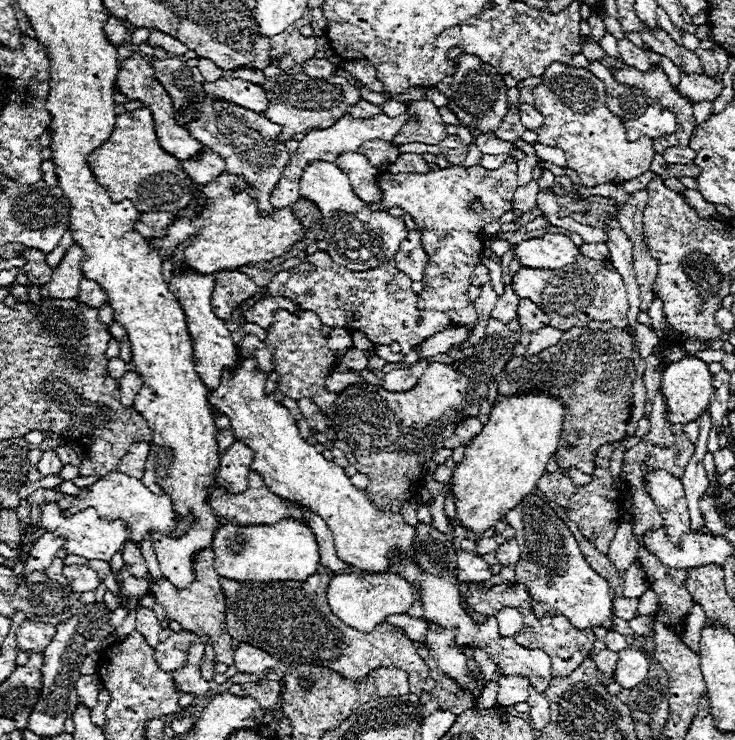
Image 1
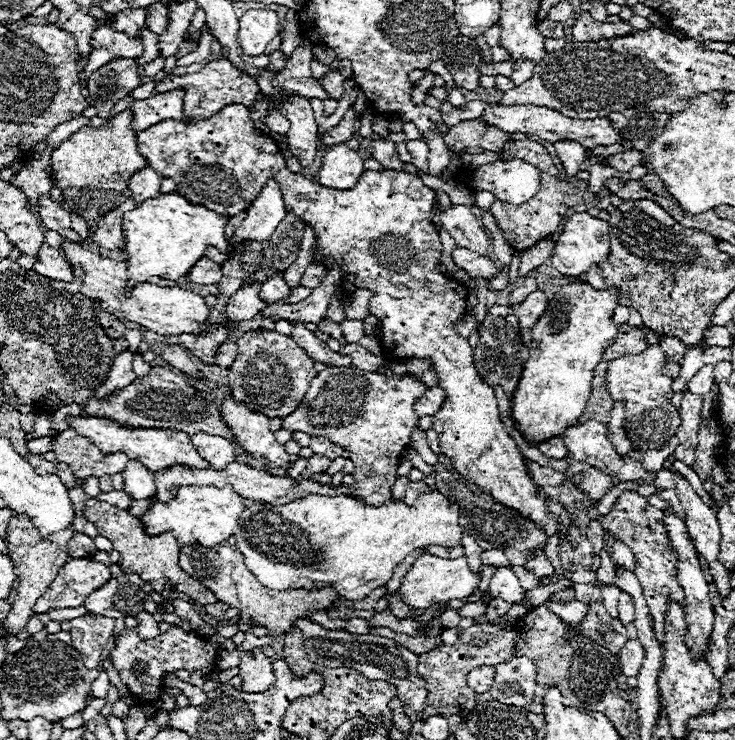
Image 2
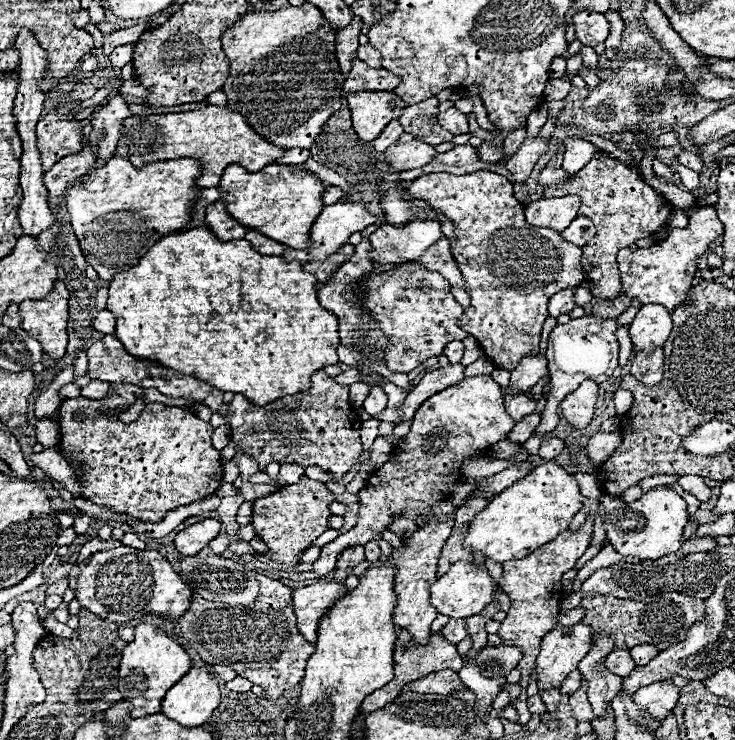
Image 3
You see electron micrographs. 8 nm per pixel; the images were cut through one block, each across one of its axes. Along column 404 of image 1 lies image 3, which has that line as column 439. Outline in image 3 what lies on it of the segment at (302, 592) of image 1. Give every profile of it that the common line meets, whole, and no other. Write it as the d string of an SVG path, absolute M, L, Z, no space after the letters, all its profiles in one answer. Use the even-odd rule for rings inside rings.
M396 628L396 632L398 632L398 638L396 638L396 646L394 646L394 680L390 680L382 690L376 690L374 694L370 694L370 696L364 698L364 704L362 704L362 712L364 714L370 714L370 712L382 708L386 702L394 700L402 692L402 688L406 684L414 682L414 680L426 678L428 674L438 672L438 670L446 670L446 668L458 672L464 666L464 660L456 652L456 646L454 644L448 644L440 634L432 634L432 638L428 640L426 646L414 646L412 640L410 640L410 634L406 630Z

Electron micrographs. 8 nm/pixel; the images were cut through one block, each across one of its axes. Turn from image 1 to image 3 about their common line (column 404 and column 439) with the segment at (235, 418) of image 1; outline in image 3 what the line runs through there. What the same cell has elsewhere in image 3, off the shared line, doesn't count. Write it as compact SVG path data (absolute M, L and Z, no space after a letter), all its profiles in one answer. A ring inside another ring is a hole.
M452 518L444 522L430 520L422 528L418 528L410 538L406 538L406 546L400 550L392 550L392 562L398 566L396 568L396 586L394 592L398 596L396 608L394 608L394 624L402 630L408 630L412 634L414 644L424 646L424 642L430 640L430 624L436 620L438 610L430 604L430 588L436 582L436 564L440 556L440 548L450 536L452 530Z

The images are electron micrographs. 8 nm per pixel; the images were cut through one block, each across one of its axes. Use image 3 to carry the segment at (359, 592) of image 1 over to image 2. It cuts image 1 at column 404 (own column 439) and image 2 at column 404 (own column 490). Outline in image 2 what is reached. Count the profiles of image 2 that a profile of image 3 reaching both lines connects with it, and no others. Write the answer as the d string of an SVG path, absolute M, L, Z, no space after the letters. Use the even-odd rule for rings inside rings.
M422 554L414 566L408 570L408 574L402 580L400 586L400 594L404 598L404 602L410 608L428 608L432 604L438 602L448 602L454 598L466 598L470 596L474 590L478 590L478 584L482 580L482 574L476 574L464 556L460 558L438 558L432 554Z

